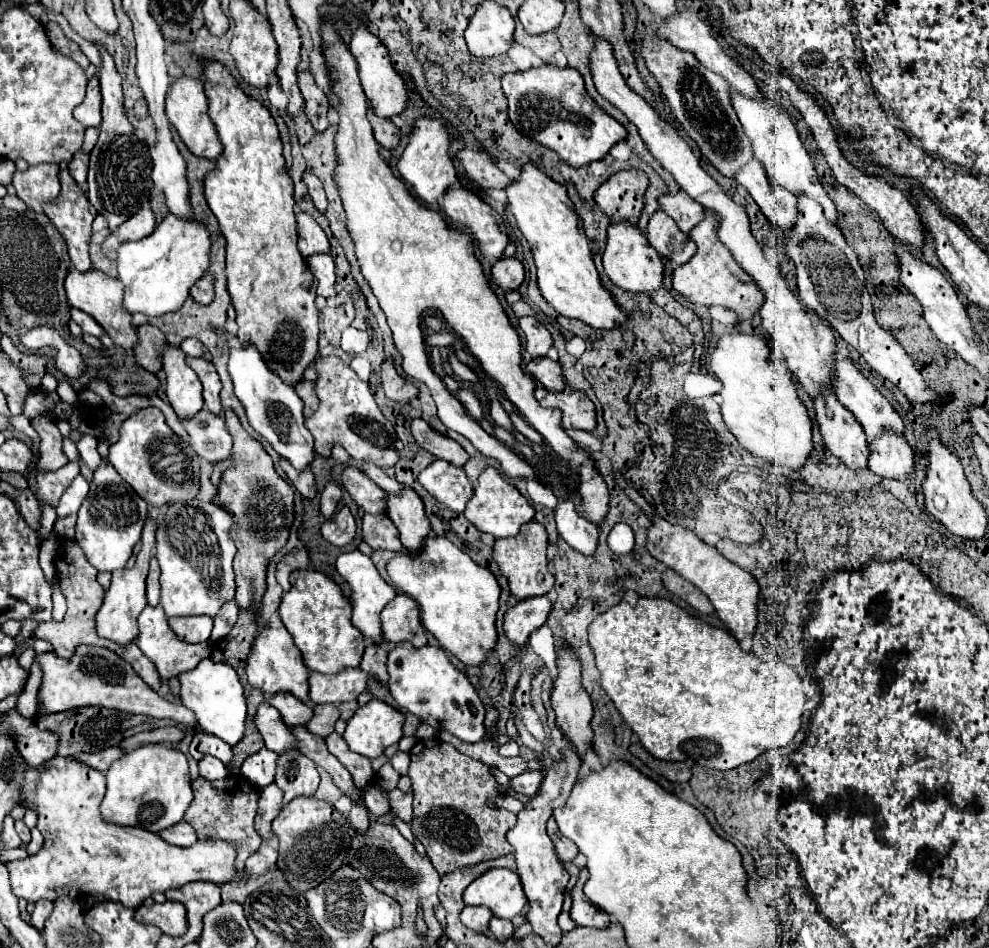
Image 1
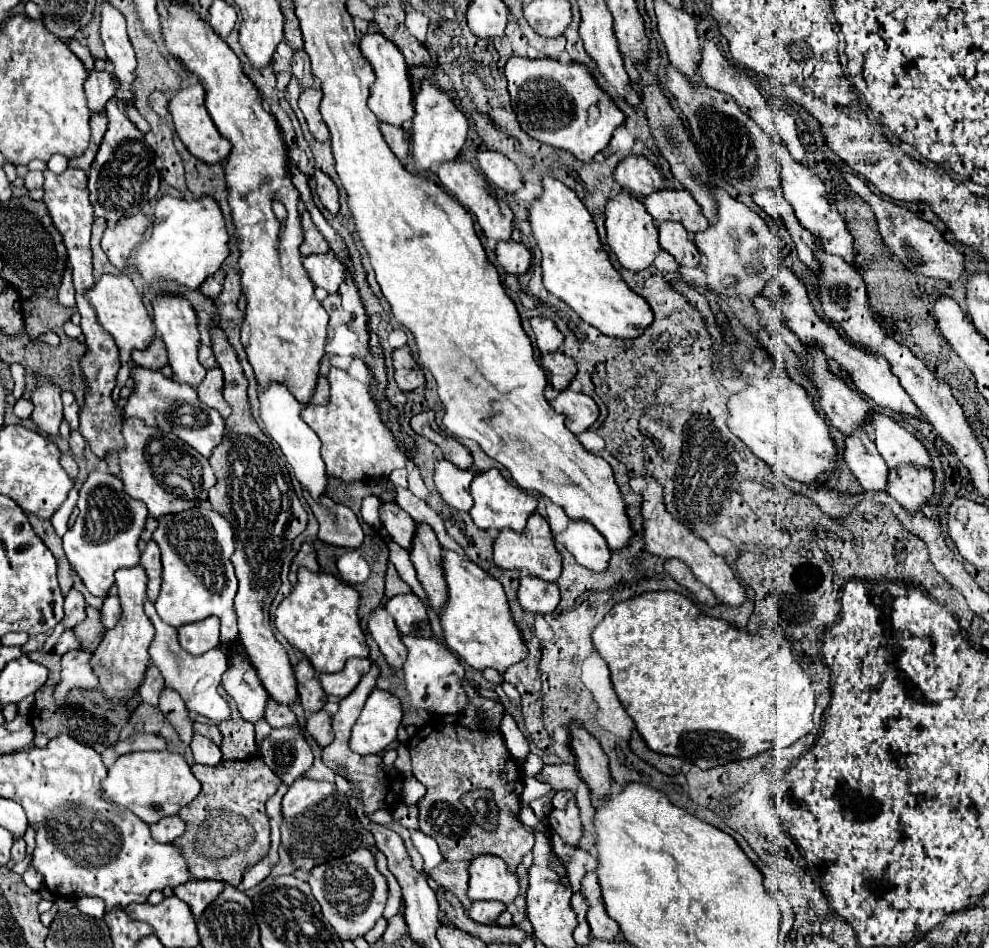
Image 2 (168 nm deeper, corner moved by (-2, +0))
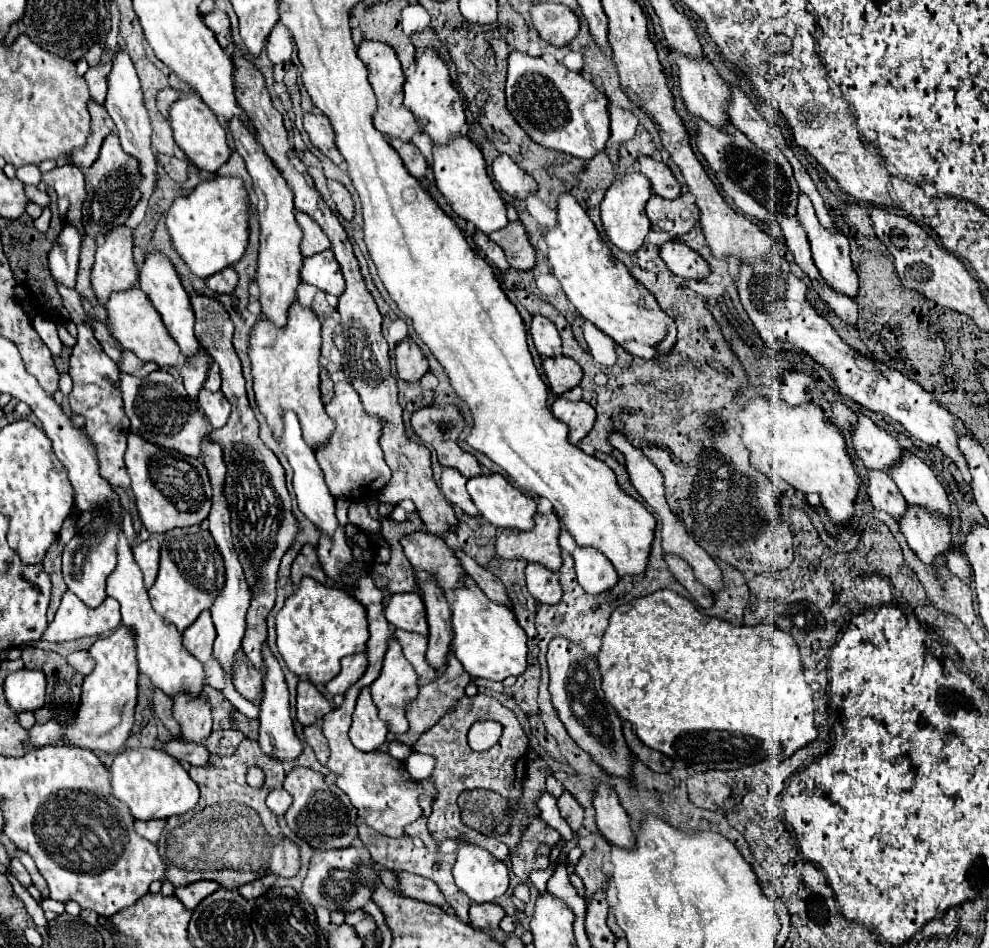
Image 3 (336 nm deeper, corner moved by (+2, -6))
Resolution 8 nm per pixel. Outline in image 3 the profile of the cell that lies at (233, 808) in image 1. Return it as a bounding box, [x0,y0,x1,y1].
[158,740,300,890]

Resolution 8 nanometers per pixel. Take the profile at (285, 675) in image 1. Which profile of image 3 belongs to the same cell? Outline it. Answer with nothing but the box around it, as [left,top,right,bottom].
[296,680,332,726]

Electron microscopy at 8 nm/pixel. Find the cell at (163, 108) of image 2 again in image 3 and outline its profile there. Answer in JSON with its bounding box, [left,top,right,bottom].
[158,88,180,118]

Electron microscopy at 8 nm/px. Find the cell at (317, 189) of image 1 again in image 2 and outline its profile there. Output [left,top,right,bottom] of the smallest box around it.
[314,170,340,214]

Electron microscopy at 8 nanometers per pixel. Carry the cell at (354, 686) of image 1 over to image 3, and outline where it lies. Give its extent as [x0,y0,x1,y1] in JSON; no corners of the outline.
[326,652,368,694]

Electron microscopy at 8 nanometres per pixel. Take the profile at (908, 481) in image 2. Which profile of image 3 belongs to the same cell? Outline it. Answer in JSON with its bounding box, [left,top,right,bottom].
[900,506,954,566]

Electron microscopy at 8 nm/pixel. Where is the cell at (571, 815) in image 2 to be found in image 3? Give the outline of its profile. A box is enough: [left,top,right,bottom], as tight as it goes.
[558,792,584,832]

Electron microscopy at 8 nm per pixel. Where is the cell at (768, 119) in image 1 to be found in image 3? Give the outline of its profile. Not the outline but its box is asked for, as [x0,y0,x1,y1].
[798,194,858,300]

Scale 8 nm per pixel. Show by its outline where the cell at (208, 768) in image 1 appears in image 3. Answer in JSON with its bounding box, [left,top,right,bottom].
[174,696,212,744]

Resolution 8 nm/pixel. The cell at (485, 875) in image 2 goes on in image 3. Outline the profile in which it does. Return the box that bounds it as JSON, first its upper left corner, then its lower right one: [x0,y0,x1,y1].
[452,844,508,902]

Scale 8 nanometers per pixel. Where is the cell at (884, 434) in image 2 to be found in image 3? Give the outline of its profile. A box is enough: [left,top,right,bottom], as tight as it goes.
[890,452,950,524]

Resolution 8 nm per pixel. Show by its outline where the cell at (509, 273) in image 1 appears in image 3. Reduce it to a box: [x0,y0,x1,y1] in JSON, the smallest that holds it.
[490,222,536,270]

